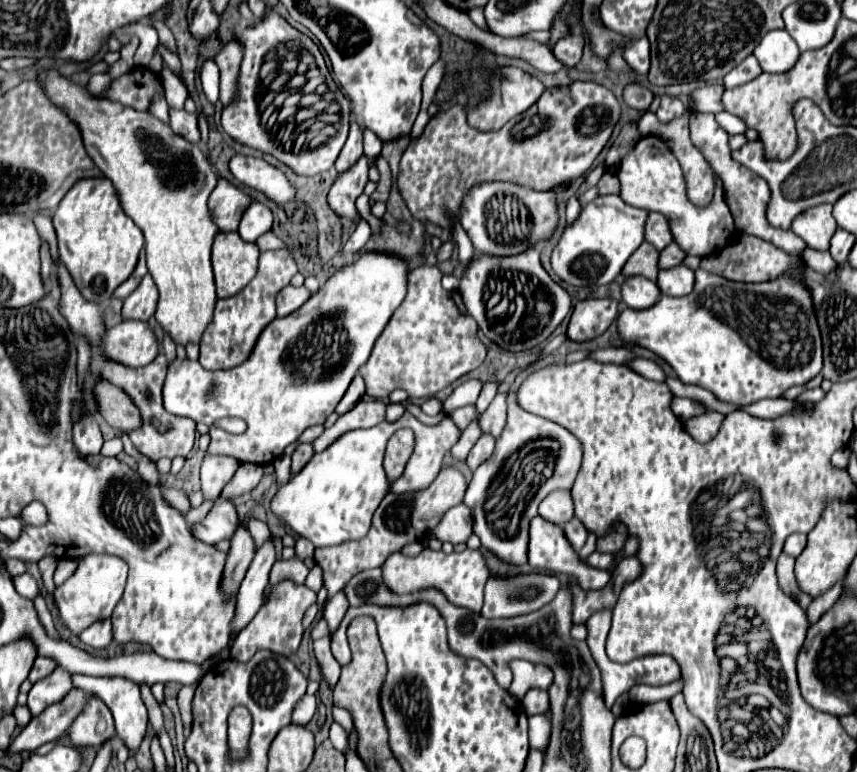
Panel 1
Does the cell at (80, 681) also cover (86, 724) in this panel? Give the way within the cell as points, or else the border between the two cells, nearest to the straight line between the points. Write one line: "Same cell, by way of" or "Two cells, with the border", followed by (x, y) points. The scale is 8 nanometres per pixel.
Two cells, with the border (89, 695), (97, 696), (99, 699), (102, 699), (102, 702), (105, 703), (105, 705), (111, 710), (115, 722), (116, 732), (118, 735), (117, 741)

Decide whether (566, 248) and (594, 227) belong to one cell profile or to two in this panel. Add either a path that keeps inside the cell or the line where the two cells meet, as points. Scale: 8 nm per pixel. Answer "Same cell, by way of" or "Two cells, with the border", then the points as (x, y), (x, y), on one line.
Same cell, by way of (584, 245)

